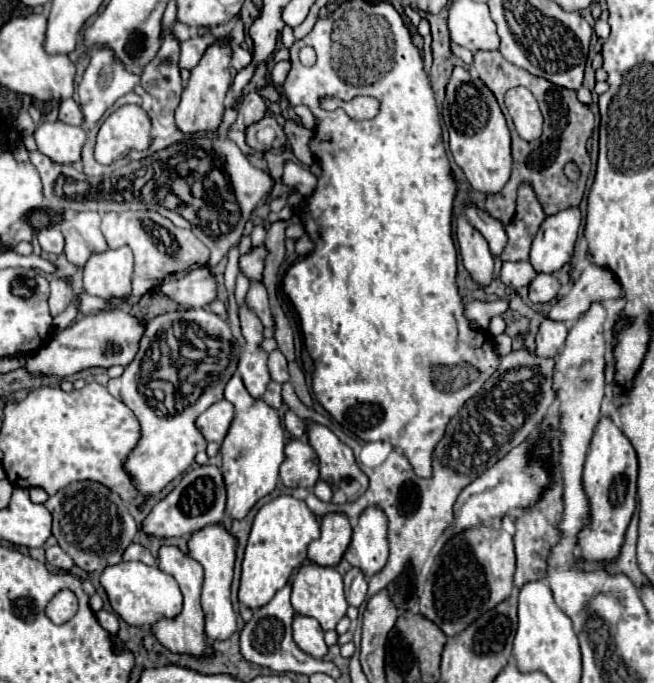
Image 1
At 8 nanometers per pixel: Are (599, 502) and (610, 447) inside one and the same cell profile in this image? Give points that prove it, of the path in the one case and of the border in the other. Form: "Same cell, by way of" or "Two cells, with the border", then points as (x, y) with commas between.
Same cell, by way of (600, 490), (604, 465)

